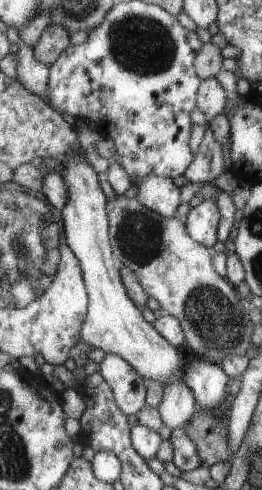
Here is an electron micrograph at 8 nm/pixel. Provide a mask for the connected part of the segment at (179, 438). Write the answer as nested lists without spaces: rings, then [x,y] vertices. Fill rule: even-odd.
[[[186,427],[173,428],[169,439],[173,447],[172,462],[180,472],[190,471],[199,466],[209,469],[207,465],[203,465],[197,445],[195,445],[195,441],[189,437]]]

